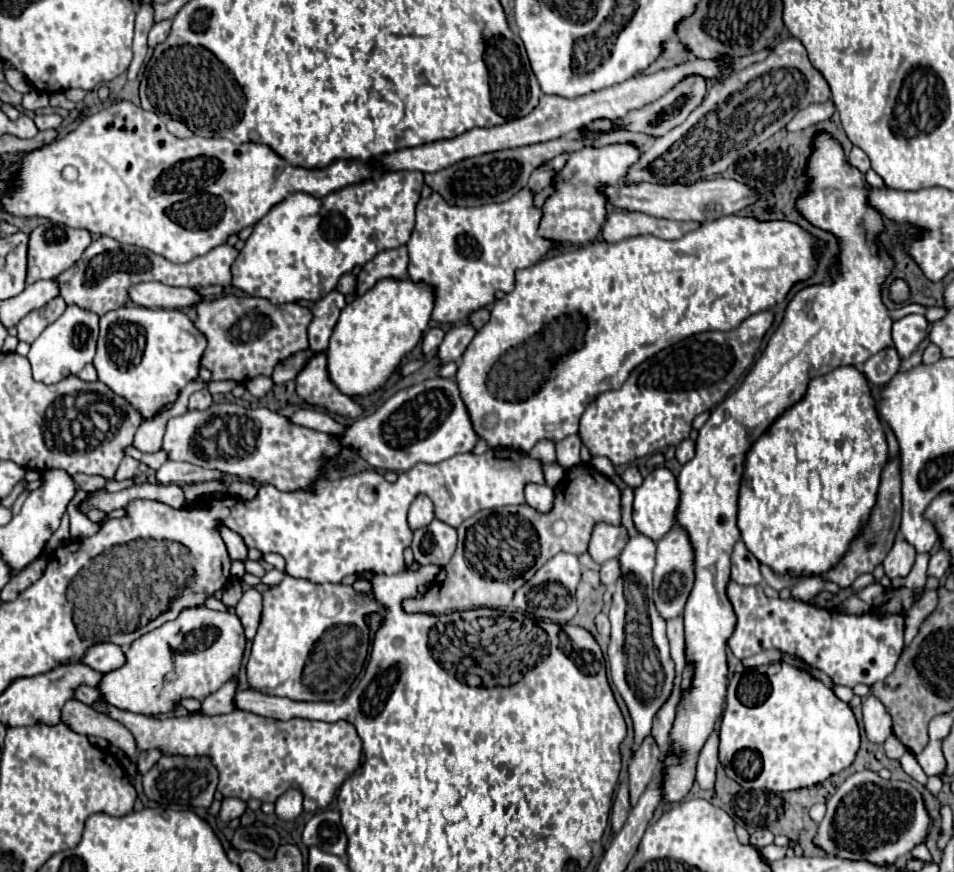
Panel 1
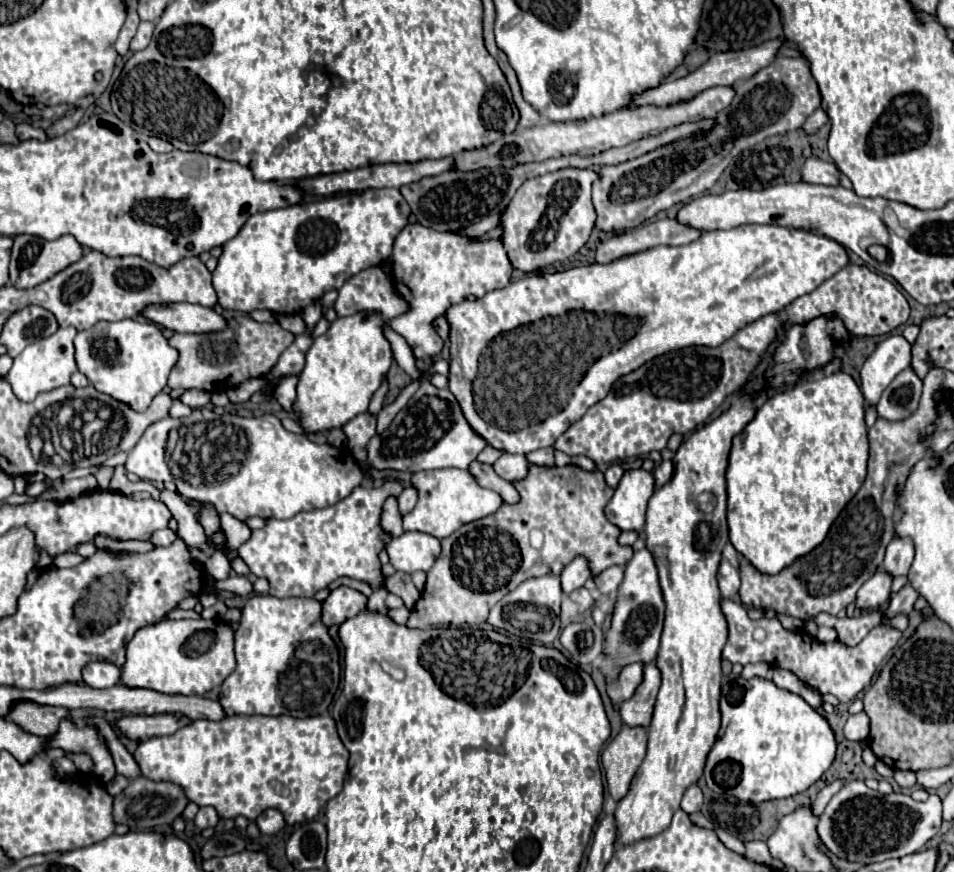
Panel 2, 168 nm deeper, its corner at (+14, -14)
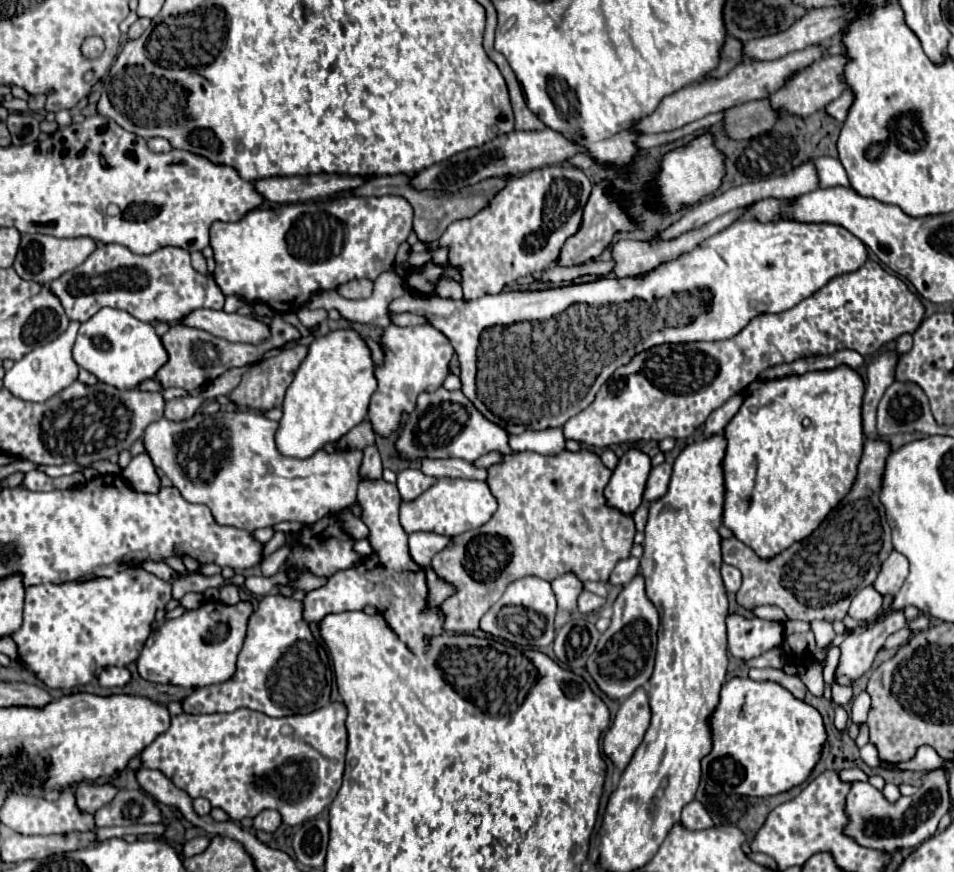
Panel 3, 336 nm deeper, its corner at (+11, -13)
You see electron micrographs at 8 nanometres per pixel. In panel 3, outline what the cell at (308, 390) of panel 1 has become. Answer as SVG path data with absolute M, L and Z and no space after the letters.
M365 478L359 484L357 502L363 508L361 520L369 526L369 542L375 548L371 556L367 556L363 562L353 566L351 570L341 570L329 578L329 582L313 590L305 596L305 620L307 622L321 622L327 614L339 614L339 612L351 612L351 610L363 610L367 604L375 606L379 614L387 620L387 624L399 634L399 638L413 650L427 648L423 642L423 636L437 636L443 632L443 614L433 608L429 612L423 612L425 598L427 598L427 584L425 584L425 572L421 566L417 566L407 550L407 532L399 524L399 506L401 496L395 484L387 484L385 480L371 480Z

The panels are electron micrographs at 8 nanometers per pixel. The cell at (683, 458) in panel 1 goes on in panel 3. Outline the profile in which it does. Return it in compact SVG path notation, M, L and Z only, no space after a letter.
M663 462L663 464L655 466L655 468L651 470L651 474L649 474L649 480L647 480L645 500L647 500L647 502L653 502L653 500L661 498L661 496L667 492L669 478L671 478L671 464Z

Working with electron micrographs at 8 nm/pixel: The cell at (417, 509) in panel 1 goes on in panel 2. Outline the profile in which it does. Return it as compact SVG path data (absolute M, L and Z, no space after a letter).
M406 485L406 487L404 487L404 491L402 491L402 493L400 493L400 497L398 497L400 513L402 513L402 515L406 515L408 511L412 511L412 507L416 505L416 499L418 499L418 491L416 491L416 487Z

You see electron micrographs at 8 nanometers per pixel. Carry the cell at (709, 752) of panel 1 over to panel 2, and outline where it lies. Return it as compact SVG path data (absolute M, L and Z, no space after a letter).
M698 785L688 787L688 791L686 791L684 797L682 797L682 805L680 805L680 807L682 807L688 815L700 811L700 807L702 807L702 791L700 791Z

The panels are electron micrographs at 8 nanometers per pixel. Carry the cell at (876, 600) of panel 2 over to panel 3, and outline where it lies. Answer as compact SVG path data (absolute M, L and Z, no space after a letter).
M867 586L859 590L859 594L855 594L849 608L849 616L855 620L873 620L881 612L883 602L885 602L885 596L879 594L873 586Z

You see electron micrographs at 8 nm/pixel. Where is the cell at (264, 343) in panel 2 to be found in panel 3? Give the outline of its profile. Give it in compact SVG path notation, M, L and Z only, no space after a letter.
M275 314L267 326L271 330L271 336L265 338L263 342L259 342L259 344L237 344L237 342L217 338L217 336L203 332L203 330L197 330L197 328L173 324L169 328L169 332L161 338L161 342L167 350L167 354L169 354L169 360L157 372L155 380L159 380L163 388L177 386L177 388L183 388L183 390L193 390L193 388L199 388L199 386L213 382L215 378L219 378L229 368L235 368L235 366L241 368L241 366L247 366L247 364L261 362L261 360L265 360L265 352L269 352L273 348L281 348L281 346L301 338L301 332L295 326L287 324L279 314Z

